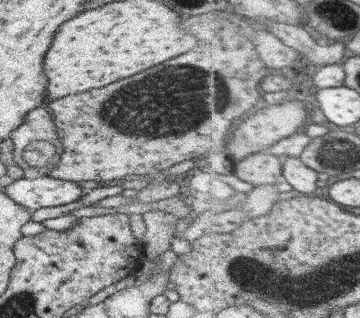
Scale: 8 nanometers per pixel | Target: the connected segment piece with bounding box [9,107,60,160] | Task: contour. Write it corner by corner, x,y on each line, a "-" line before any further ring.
42,107
33,108
25,114
23,122
11,131
10,139
12,140
13,155
15,160
17,154
25,150
31,142
49,142
49,144
60,144
56,128
51,115

